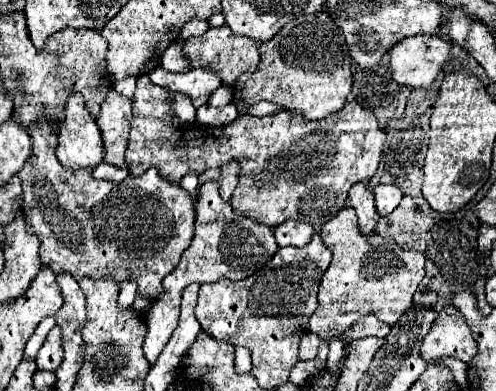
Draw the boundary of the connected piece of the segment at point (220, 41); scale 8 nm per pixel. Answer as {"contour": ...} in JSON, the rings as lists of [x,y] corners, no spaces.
{"contour":[[[227,25],[217,29],[207,29],[201,37],[191,37],[183,45],[183,55],[191,63],[191,67],[209,67],[219,73],[223,85],[233,87],[241,73],[255,71],[259,65],[259,49],[253,39],[247,39],[245,35],[235,35]]]}

